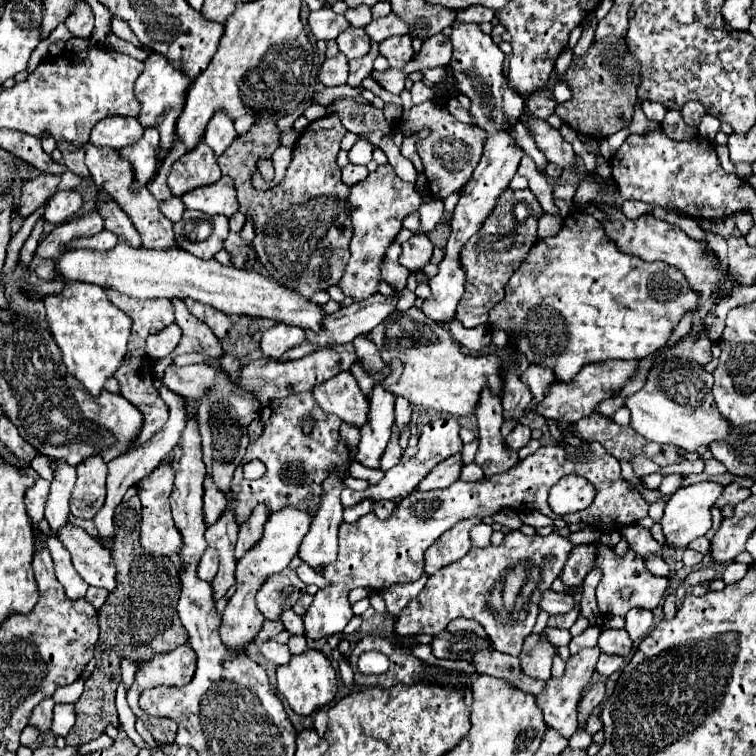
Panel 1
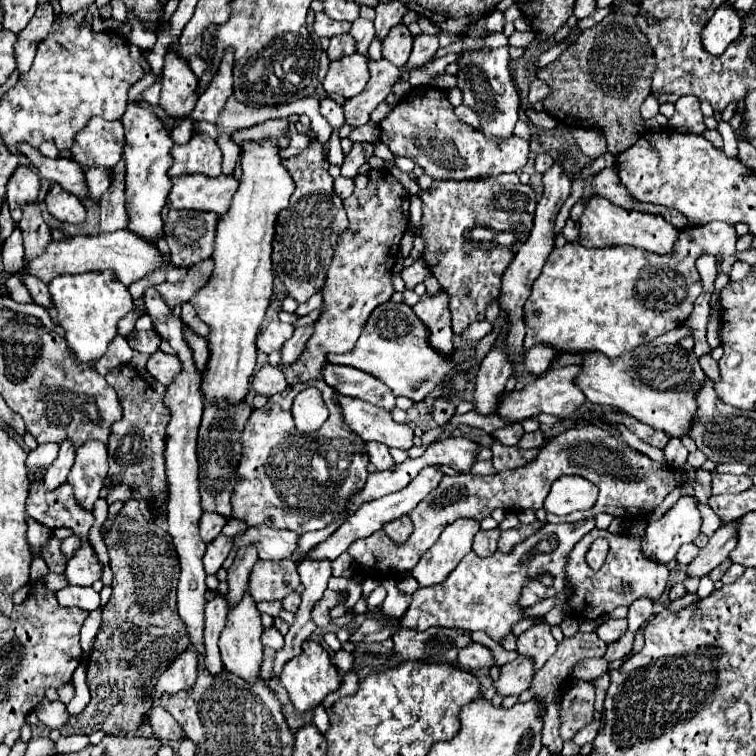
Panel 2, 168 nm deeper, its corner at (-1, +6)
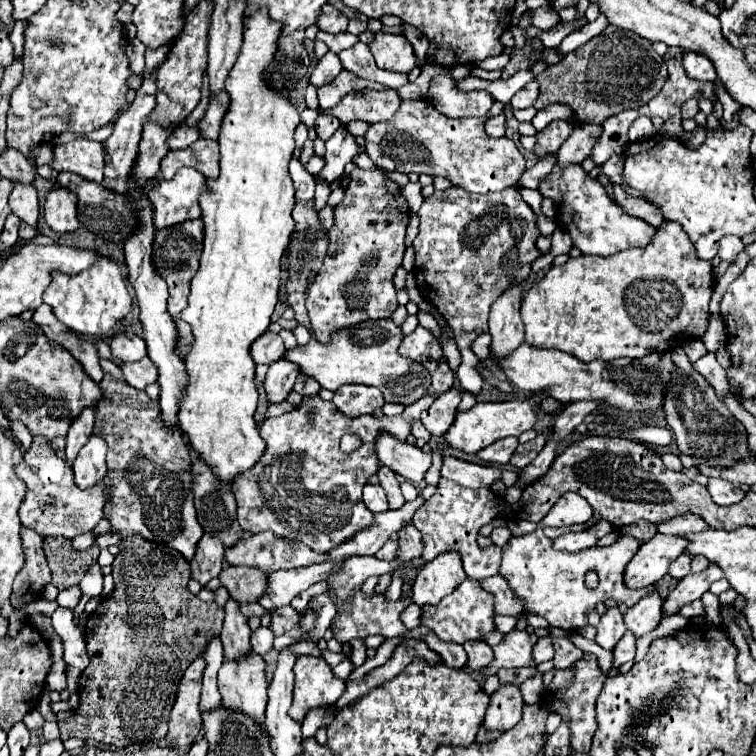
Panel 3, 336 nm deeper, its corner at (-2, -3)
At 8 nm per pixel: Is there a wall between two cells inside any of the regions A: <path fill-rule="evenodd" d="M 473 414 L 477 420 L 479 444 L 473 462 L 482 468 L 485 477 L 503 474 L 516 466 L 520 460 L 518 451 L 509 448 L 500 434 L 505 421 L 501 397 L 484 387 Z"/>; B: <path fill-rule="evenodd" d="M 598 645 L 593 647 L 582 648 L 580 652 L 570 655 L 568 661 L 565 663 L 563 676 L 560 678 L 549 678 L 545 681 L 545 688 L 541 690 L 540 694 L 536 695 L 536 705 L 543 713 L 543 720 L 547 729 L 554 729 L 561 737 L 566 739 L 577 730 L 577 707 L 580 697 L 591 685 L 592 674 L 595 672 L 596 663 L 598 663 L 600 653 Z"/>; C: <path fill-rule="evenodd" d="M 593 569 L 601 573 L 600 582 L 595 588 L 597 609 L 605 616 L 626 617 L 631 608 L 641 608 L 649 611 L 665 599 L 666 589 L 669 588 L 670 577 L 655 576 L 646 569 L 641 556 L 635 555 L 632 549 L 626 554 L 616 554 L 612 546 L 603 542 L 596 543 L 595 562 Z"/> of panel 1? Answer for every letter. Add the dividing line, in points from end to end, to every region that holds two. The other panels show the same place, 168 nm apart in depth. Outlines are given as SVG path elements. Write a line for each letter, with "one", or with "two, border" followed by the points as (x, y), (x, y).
A: one
B: one
C: one

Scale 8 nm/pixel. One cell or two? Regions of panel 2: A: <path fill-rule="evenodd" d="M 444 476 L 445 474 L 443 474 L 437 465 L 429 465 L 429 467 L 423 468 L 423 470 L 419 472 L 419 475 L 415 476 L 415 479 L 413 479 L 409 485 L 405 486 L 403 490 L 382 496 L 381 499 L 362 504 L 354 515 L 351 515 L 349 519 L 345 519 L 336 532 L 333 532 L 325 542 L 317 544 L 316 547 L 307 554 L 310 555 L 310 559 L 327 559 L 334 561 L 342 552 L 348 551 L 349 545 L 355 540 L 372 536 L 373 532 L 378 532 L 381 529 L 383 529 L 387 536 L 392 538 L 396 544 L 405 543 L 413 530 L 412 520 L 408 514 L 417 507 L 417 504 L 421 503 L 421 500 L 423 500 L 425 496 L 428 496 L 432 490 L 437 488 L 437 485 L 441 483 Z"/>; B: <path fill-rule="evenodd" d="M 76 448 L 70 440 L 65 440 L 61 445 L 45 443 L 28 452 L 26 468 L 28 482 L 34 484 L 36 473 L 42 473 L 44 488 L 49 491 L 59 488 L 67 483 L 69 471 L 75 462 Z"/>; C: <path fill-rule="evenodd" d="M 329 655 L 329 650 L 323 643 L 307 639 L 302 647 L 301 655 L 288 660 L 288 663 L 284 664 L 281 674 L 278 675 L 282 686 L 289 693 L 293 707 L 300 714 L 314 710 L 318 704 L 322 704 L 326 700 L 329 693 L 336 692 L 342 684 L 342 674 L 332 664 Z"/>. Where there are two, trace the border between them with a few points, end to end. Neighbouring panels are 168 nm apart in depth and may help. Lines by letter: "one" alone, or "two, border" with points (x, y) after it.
A: two, border (407, 515), (404, 514), (391, 519), (382, 528)
B: two, border (60, 445), (57, 455), (43, 475)
C: one

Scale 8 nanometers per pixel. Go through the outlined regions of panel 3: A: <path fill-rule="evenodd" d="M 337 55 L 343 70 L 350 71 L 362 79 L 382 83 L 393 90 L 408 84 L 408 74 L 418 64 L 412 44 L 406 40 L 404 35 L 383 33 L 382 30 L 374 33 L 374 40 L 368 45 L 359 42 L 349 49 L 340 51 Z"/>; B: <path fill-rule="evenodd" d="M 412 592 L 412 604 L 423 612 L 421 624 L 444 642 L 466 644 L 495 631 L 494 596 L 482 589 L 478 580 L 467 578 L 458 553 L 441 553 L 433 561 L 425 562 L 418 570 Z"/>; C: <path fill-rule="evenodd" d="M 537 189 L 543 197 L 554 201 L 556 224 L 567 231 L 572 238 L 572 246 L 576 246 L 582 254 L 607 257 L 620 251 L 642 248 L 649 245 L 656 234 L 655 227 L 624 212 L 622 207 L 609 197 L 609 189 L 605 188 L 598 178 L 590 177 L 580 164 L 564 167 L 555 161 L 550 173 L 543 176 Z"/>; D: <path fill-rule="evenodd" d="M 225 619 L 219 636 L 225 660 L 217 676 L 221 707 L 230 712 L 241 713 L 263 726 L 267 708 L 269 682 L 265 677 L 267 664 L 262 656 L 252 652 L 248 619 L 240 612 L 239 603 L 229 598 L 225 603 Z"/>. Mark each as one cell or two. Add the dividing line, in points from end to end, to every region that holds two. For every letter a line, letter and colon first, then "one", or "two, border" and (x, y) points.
A: two, border (367, 45), (373, 61), (380, 68), (407, 74)
B: two, border (467, 578), (436, 604), (427, 604), (421, 608)
C: one
D: two, border (252, 653), (238, 660), (225, 659)

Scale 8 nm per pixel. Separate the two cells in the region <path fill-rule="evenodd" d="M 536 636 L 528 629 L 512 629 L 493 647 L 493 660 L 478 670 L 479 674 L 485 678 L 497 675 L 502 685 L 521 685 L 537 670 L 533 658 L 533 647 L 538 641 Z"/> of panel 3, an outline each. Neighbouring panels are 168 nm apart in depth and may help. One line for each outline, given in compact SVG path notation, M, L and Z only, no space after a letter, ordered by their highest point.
M512 629L493 647L493 660L485 668L478 670L479 674L487 678L490 675L497 675L500 668L535 667L533 647L538 641L536 636L528 629Z
M522 667L522 668L513 668L506 669L500 668L497 673L497 677L500 680L502 685L515 685L519 686L521 683L524 683L529 677L533 677L536 672L535 667Z

